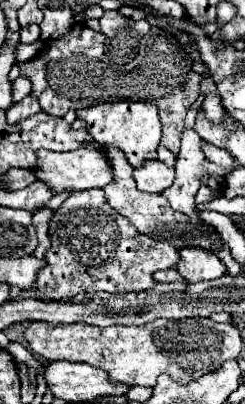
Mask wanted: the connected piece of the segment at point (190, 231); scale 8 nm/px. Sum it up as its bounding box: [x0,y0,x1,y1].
[100,145,214,251]

